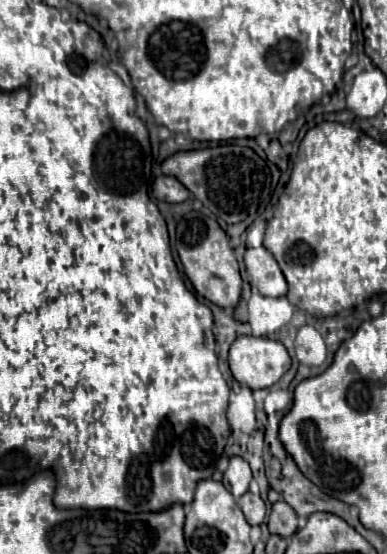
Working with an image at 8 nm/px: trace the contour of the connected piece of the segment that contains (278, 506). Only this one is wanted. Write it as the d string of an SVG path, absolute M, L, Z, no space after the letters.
M283 500L273 502L271 516L269 516L269 532L289 538L289 536L295 534L295 528L297 528L297 514L295 514L295 510Z

